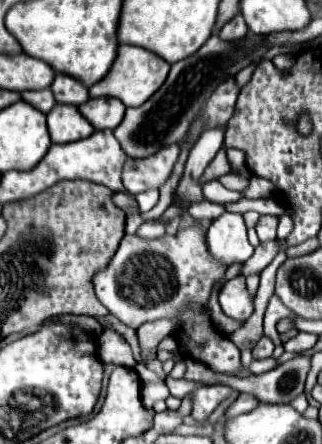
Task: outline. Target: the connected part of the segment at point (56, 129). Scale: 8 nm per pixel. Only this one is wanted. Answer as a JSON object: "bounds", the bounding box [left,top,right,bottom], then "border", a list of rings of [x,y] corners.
{"bounds":[47,104,95,144],"border":[[[57,104],[47,114],[47,128],[51,134],[51,142],[55,142],[55,144],[75,142],[75,140],[87,138],[95,132],[95,128],[83,118],[79,108],[69,106],[69,104]]]}

